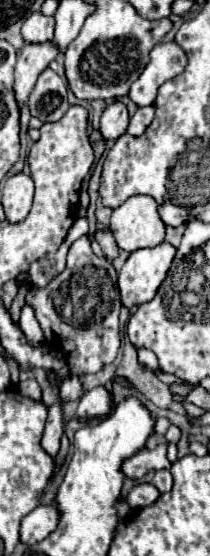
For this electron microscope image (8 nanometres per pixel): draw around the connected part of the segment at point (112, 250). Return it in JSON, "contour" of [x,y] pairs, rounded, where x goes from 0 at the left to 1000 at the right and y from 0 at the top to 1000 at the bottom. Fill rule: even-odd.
{"contour":[[[481,417],[481,421],[462,421],[452,428],[471,432],[471,442],[481,442],[481,450],[500,453],[500,460],[510,460],[510,464],[548,468],[548,464],[567,460],[567,446],[557,446],[548,428],[529,424],[529,417]]]}

